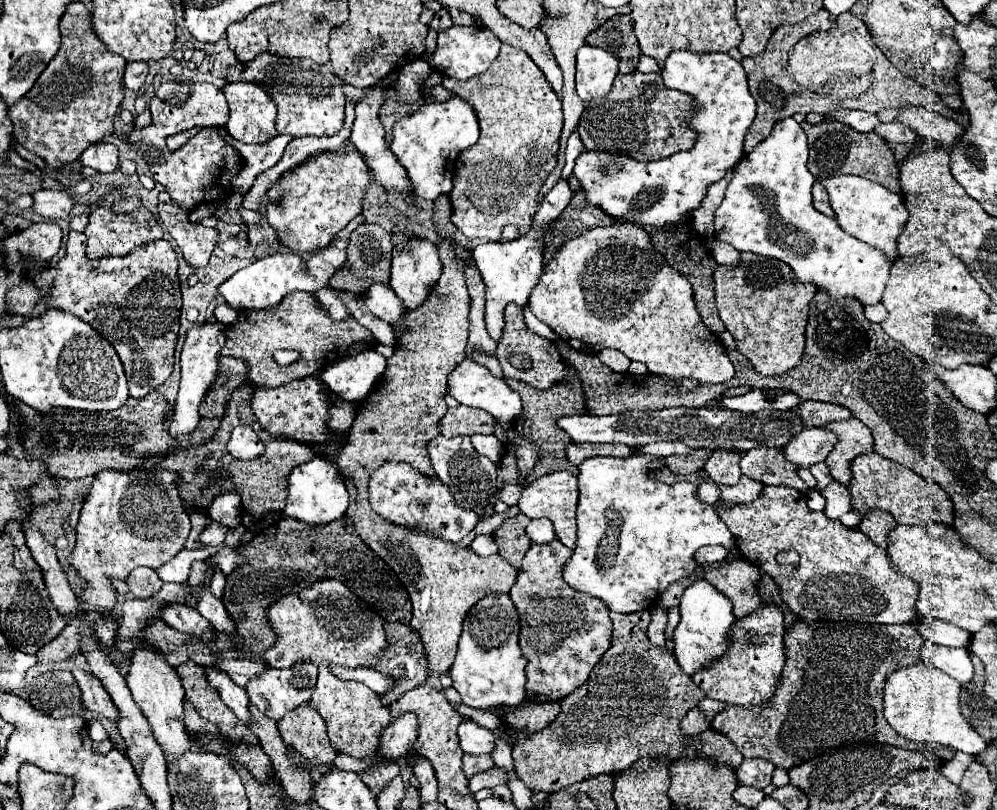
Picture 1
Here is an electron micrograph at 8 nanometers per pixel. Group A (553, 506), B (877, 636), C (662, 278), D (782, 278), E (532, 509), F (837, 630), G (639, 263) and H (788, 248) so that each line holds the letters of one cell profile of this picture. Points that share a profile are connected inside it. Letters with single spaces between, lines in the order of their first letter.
A E
B F
C G
D
H

